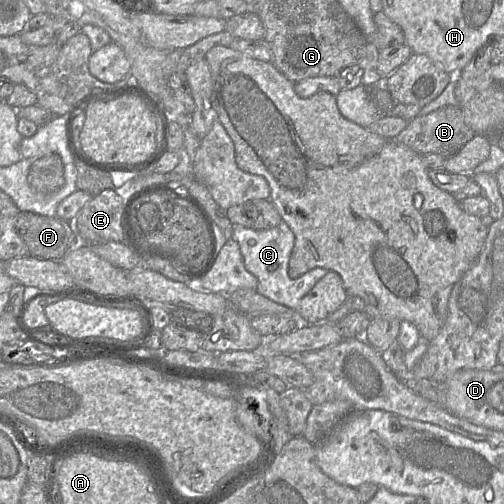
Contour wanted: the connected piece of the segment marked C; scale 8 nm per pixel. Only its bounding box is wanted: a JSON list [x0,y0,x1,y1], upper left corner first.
[232,220,328,309]

